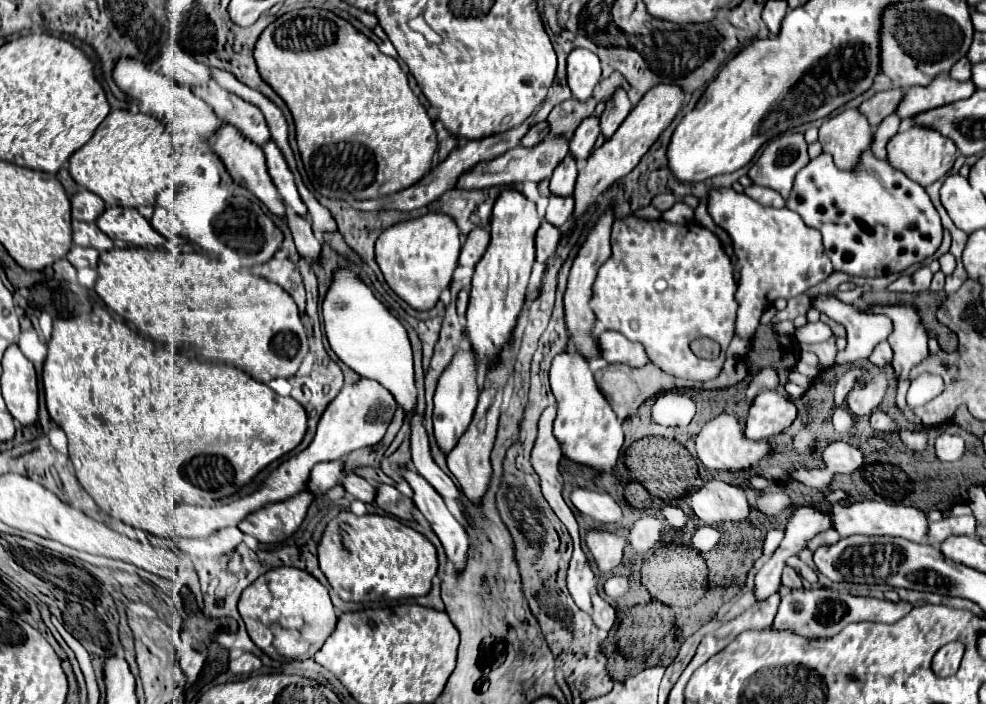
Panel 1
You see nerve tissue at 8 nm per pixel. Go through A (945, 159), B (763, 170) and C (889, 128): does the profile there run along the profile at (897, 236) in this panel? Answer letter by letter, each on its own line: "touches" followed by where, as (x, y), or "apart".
A: touches (905, 174)
B: touches (795, 178)
C: touches (877, 156)

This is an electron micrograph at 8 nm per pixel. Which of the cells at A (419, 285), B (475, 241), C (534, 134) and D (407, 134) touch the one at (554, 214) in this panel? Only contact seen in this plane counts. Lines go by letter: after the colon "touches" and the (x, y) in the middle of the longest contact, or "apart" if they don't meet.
A: apart
B: apart
C: apart
D: apart

